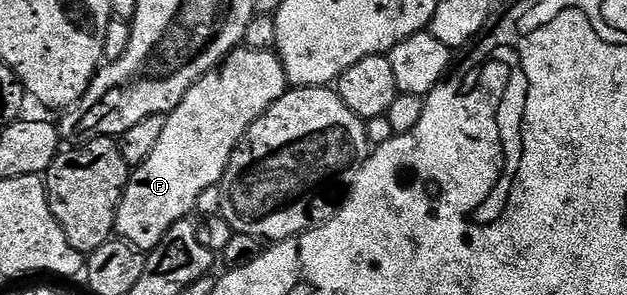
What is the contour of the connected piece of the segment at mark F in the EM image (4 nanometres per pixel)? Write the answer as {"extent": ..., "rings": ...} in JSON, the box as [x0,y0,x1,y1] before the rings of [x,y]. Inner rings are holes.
{"extent":[115,46,289,254],"rings":[[[247,46],[233,48],[197,84],[190,86],[190,90],[184,95],[182,102],[178,102],[173,112],[167,113],[166,130],[162,130],[158,146],[154,146],[150,158],[146,158],[146,162],[142,162],[142,166],[128,177],[128,185],[124,187],[122,202],[118,206],[115,235],[145,254],[157,248],[162,237],[177,222],[193,215],[198,194],[202,194],[202,190],[219,185],[234,150],[248,133],[249,126],[259,116],[266,114],[266,110],[270,110],[274,102],[282,99],[289,88],[284,67],[275,51],[263,52]]]}

